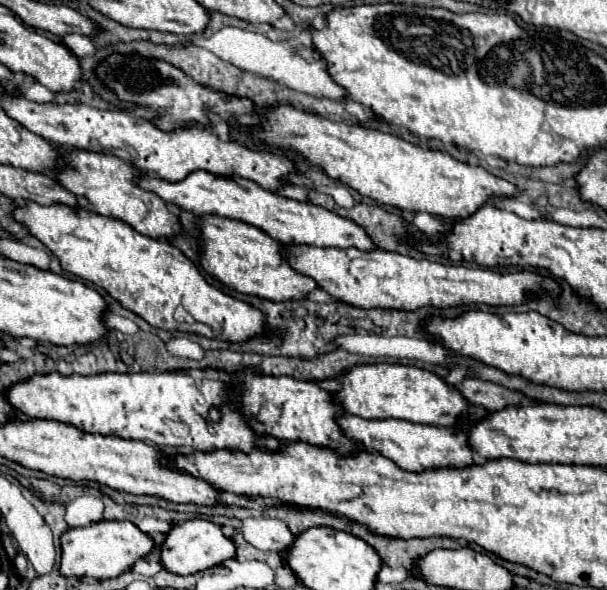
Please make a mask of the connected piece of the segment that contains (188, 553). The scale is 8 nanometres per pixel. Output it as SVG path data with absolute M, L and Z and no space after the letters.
M201 518L187 520L173 526L173 530L167 532L165 544L161 546L163 566L175 574L195 574L207 568L215 568L225 560L233 558L233 554L235 554L235 542L221 532L221 526Z

